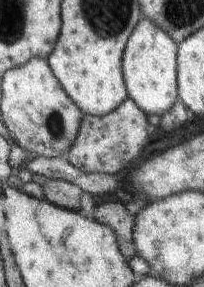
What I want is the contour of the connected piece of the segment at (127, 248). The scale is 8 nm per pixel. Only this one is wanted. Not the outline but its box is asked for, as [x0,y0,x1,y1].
[94,201,137,261]

